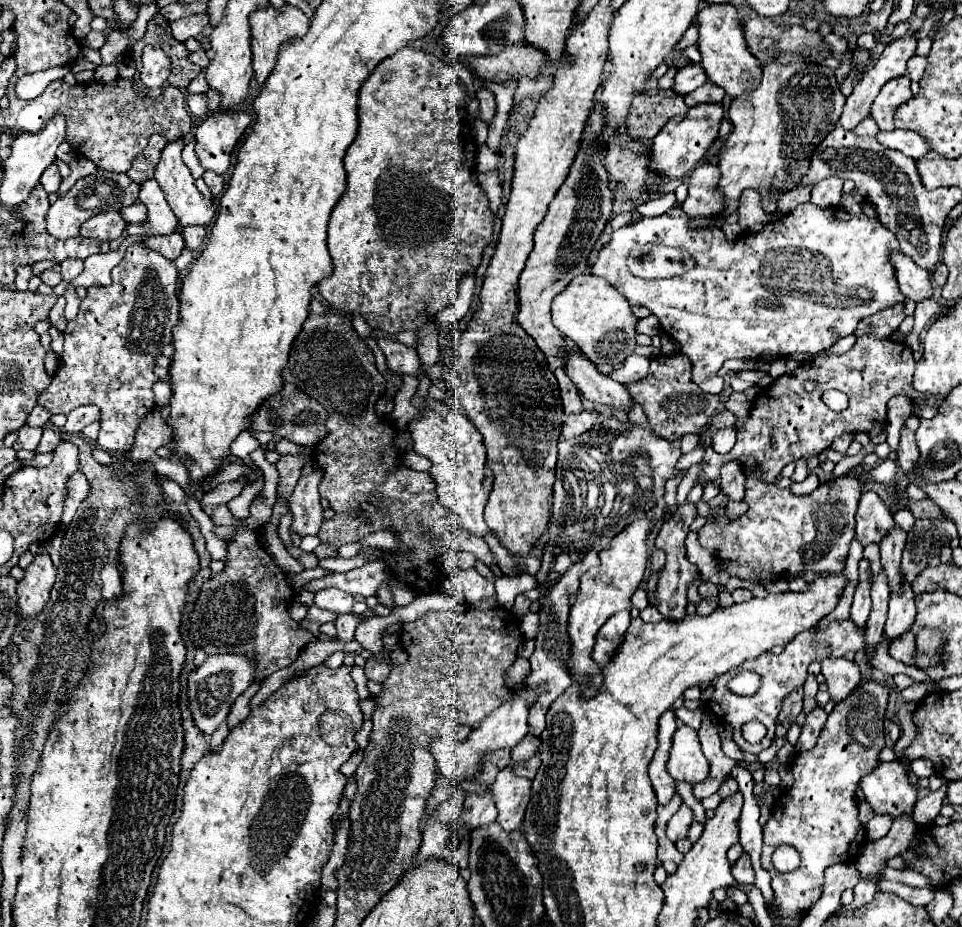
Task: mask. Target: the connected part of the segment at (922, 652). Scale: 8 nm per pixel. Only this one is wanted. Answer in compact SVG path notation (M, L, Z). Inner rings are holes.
M920 629L916 635L916 647L918 647L918 657L916 657L916 667L930 667L938 663L940 657L940 647L942 647L944 637L938 631L932 629Z

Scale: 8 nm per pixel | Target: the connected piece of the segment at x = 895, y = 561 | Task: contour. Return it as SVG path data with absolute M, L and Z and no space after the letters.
M894 523L894 527L882 537L880 541L880 555L882 555L882 569L888 575L890 591L900 591L902 575L900 575L900 559L902 549L906 545L906 531Z

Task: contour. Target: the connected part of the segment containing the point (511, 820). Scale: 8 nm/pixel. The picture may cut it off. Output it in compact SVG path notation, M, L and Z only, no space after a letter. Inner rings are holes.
M506 767L496 775L492 789L498 807L496 821L504 827L504 831L518 829L530 799L530 779L520 777L512 767Z

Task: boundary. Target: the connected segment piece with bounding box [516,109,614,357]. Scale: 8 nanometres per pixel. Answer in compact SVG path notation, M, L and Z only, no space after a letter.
M598 109L590 111L584 127L584 141L580 143L580 151L574 157L566 181L552 199L544 221L538 225L534 233L534 249L518 281L516 321L528 335L534 337L534 341L538 343L538 347L544 351L546 357L562 357L566 349L564 335L550 321L550 303L574 279L574 275L582 273L588 267L586 263L588 253L598 241L600 233L604 231L604 225L612 215L614 193L610 189L608 173L602 163L604 143L600 141L606 123L600 121L600 117L602 111Z

